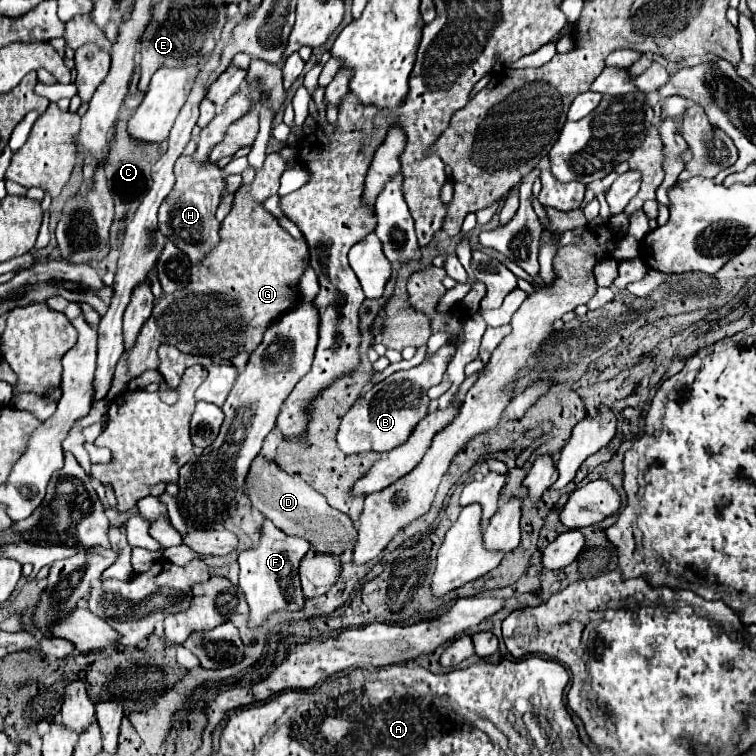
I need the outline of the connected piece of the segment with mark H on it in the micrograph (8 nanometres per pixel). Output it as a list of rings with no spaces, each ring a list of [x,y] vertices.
[[[180,162],[175,164],[173,173],[176,180],[175,186],[167,194],[167,198],[161,202],[159,228],[191,258],[193,264],[203,264],[203,260],[219,244],[219,222],[215,220],[215,210],[219,206],[221,192],[225,190],[225,182],[221,178],[220,168],[213,163]]]

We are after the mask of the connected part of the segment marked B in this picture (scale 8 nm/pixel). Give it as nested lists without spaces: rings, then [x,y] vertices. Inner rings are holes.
[[[445,344],[431,360],[403,372],[395,372],[387,376],[383,382],[371,386],[357,402],[355,406],[343,416],[339,432],[337,432],[337,444],[343,452],[355,454],[355,452],[391,452],[393,448],[407,442],[413,428],[421,418],[427,414],[427,390],[443,380],[447,362],[455,354],[455,348],[451,344]]]

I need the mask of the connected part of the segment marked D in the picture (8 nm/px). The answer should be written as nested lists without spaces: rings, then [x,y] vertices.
[[[261,456],[255,458],[247,474],[245,492],[249,494],[253,508],[257,508],[265,518],[275,522],[275,526],[281,528],[285,534],[307,540],[317,552],[333,556],[353,552],[353,546],[357,542],[355,522],[347,514],[331,508],[327,500],[307,482],[303,482],[297,476],[285,474],[271,460],[265,460]]]

